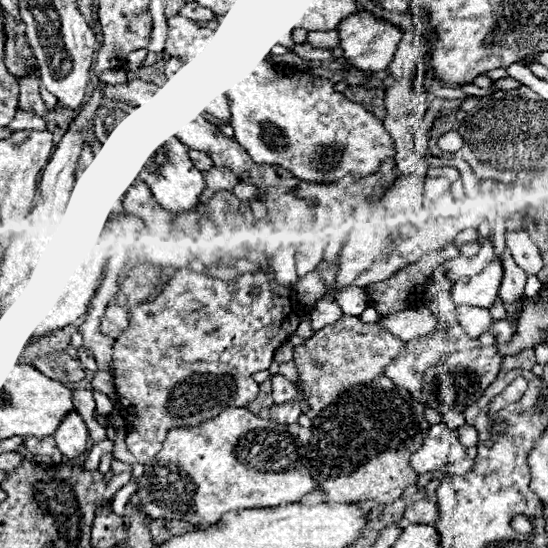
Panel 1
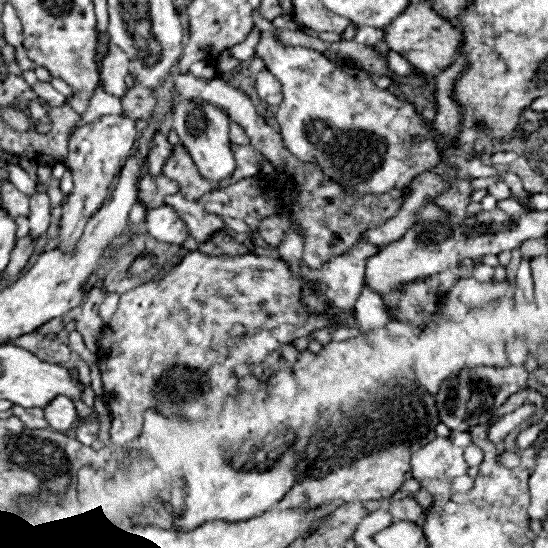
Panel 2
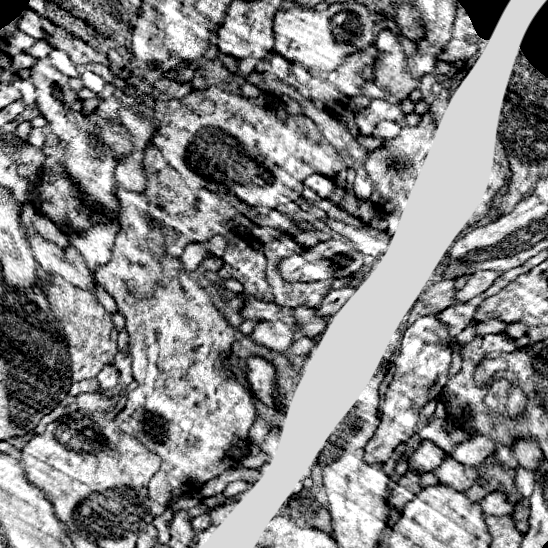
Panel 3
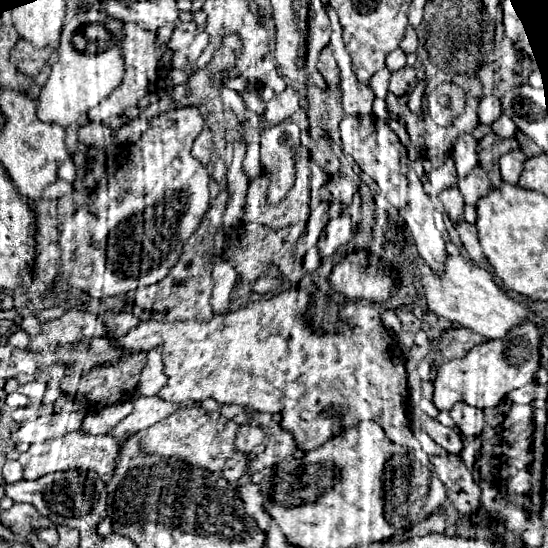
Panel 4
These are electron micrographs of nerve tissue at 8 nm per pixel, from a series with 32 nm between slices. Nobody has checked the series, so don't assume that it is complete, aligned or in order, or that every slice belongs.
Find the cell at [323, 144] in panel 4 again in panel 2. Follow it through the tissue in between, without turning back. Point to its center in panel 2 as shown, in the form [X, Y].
[161, 152]

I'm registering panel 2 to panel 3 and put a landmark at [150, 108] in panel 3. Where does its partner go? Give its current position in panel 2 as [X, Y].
[438, 167]

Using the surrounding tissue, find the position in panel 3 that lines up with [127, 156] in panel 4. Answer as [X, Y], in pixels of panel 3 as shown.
[277, 112]

